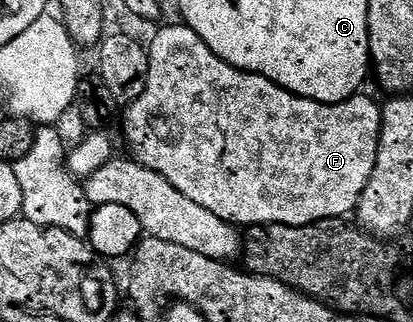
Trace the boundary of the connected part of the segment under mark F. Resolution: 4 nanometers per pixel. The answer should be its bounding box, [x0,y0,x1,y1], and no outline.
[122,23,382,227]

